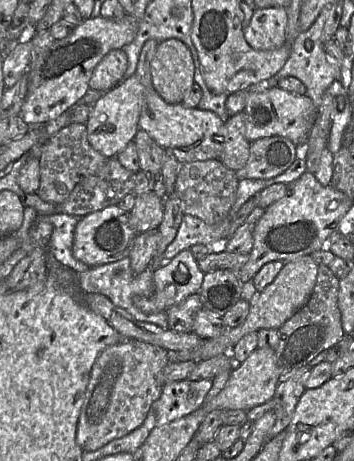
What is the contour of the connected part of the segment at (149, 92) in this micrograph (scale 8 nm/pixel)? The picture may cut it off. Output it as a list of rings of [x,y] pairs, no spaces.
[[[154,39],[147,40],[140,52],[136,75],[144,87],[138,127],[146,131],[161,147],[174,154],[180,164],[219,160],[223,153],[224,122],[214,112],[189,108],[180,104],[167,103],[155,90],[151,77],[151,62],[158,43]]]

